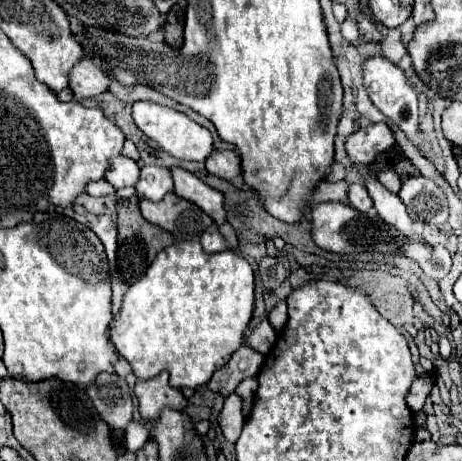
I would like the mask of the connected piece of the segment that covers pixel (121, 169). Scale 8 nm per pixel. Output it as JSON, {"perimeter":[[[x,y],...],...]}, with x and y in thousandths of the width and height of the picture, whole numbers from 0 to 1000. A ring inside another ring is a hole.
{"perimeter":[[[245,341],[236,345],[236,362],[227,371],[227,388],[249,406],[288,406],[301,388],[301,358],[279,341]]]}

